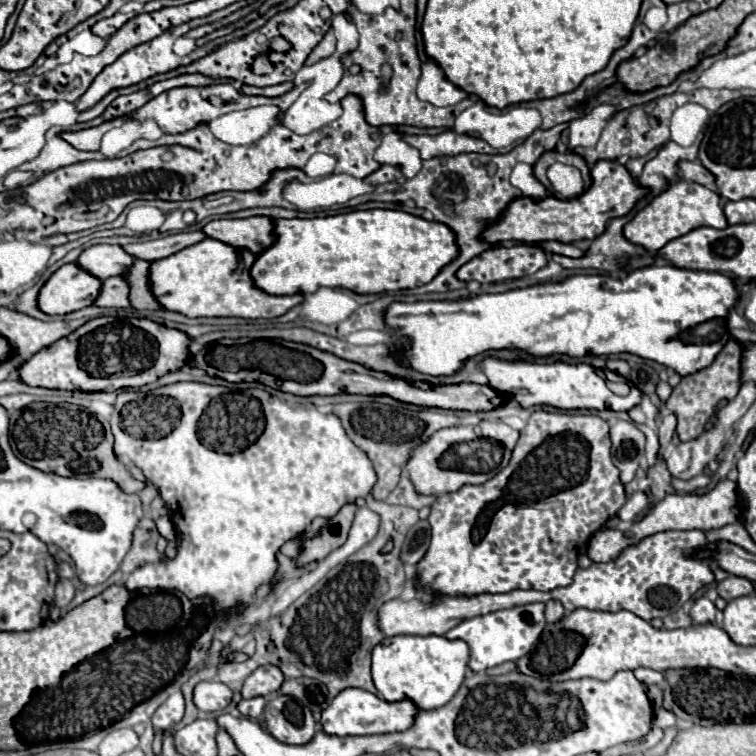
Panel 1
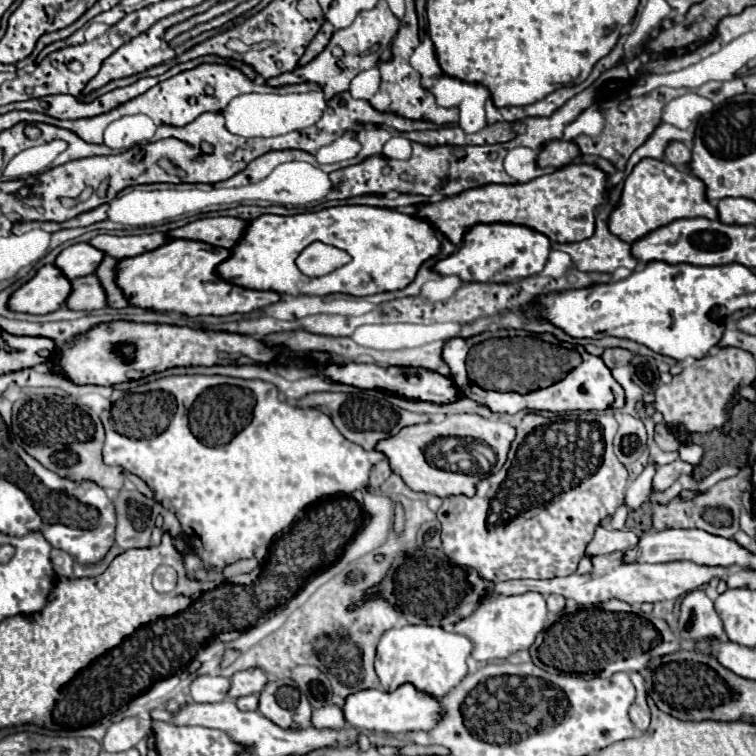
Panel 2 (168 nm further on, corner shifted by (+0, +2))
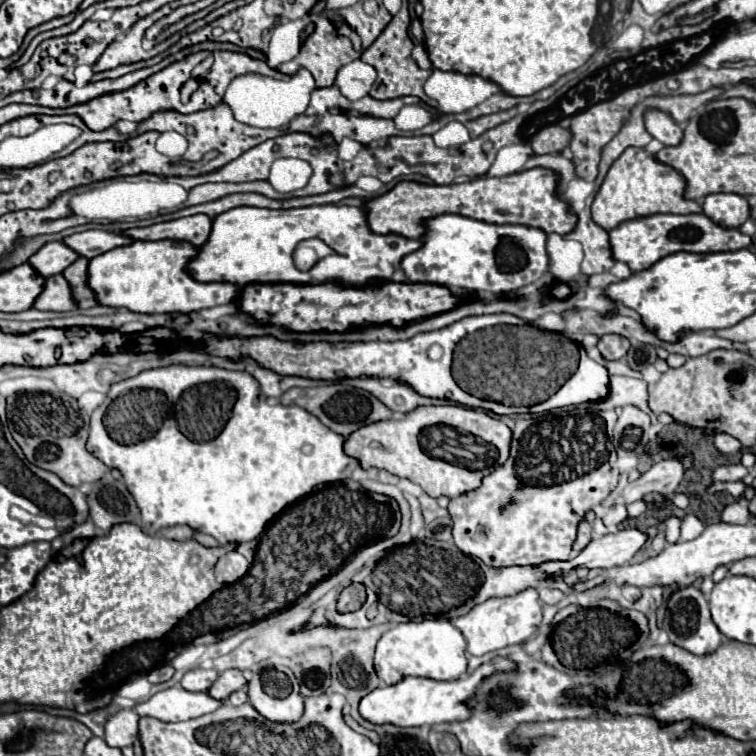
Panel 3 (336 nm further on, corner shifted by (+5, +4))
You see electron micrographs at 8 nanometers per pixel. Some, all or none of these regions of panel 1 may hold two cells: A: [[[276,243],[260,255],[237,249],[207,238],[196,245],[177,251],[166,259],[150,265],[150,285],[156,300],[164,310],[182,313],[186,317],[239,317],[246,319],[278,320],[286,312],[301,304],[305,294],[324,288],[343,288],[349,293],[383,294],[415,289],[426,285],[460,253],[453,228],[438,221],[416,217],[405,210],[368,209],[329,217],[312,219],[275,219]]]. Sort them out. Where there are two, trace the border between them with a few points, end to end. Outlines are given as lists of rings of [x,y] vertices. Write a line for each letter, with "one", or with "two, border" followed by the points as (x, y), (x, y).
A: two, border (257, 256), (251, 264), (249, 274), (261, 290), (277, 295), (296, 292), (304, 294)

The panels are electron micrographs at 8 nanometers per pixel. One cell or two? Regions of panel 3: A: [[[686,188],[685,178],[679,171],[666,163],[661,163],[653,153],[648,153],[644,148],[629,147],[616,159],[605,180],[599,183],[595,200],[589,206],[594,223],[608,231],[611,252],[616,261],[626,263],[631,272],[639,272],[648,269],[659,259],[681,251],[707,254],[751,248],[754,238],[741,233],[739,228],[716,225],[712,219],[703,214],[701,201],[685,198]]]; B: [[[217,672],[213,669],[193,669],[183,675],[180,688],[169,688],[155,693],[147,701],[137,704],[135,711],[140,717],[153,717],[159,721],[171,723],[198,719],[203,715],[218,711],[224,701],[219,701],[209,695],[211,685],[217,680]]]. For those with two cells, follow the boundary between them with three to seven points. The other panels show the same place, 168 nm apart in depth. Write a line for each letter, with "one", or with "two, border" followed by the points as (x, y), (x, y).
A: two, border (702, 213), (658, 213), (639, 216), (621, 222), (608, 232)
B: two, border (180, 688), (195, 692), (208, 692)

